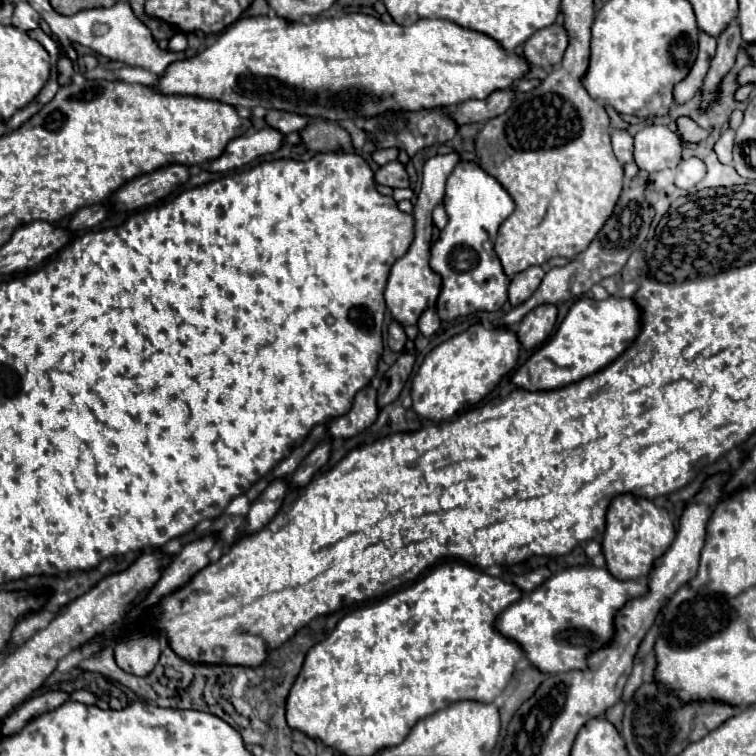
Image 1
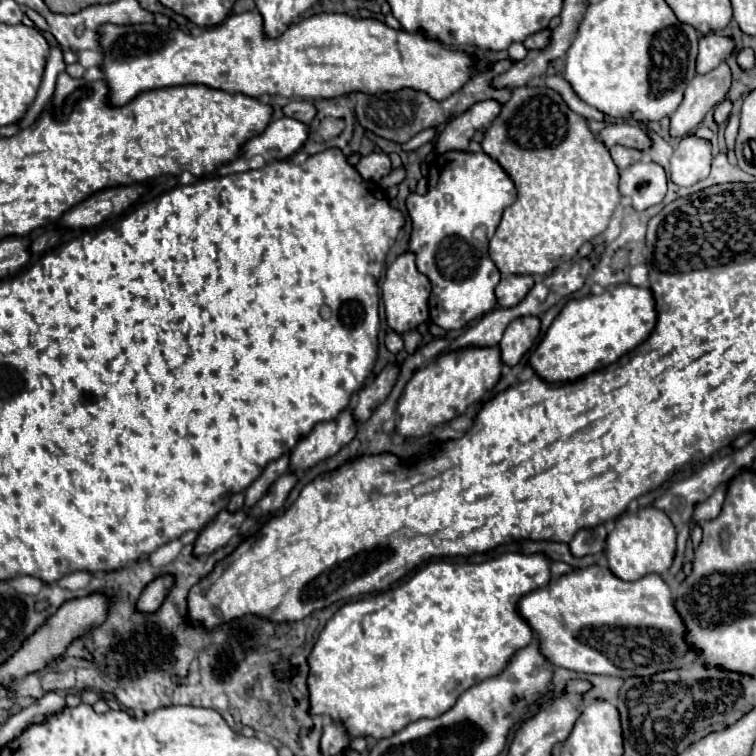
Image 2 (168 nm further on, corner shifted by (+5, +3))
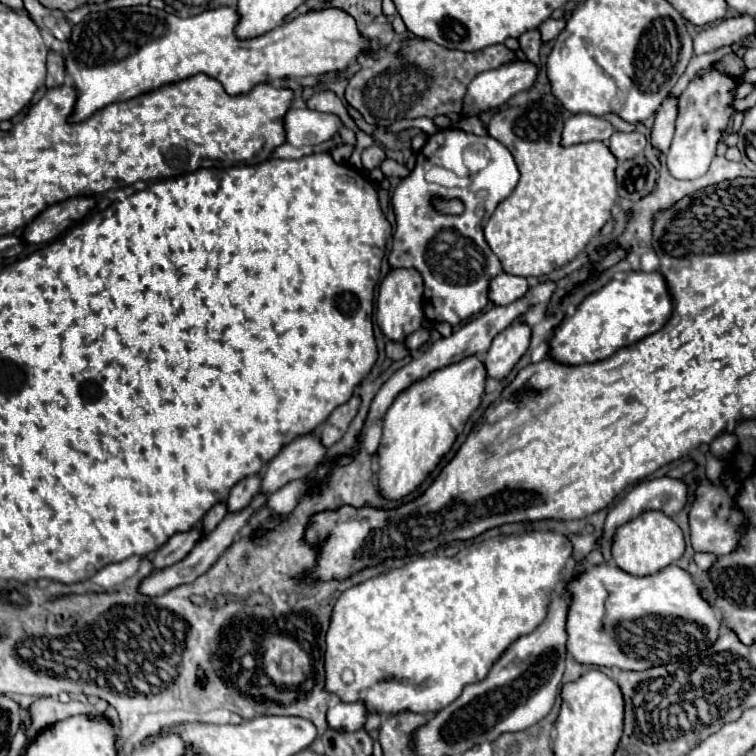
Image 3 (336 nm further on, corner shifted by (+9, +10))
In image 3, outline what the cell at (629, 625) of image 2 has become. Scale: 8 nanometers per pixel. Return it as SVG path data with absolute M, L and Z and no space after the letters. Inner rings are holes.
M604 562L572 576L564 588L570 596L566 652L580 664L648 670L698 656L714 644L720 630L714 608L702 600L692 576L676 564L656 574L632 576Z

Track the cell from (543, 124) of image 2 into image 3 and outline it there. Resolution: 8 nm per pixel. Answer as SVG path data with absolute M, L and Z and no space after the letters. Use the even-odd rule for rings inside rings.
M544 98L532 100L524 108L502 108L488 122L488 134L504 144L520 170L520 182L514 192L498 204L488 224L484 226L484 238L492 252L498 256L504 272L514 276L544 276L554 268L560 268L574 260L578 252L600 232L608 222L610 210L618 198L616 192L616 158L604 142L592 140L586 144L562 146L560 132L564 130L564 114L558 102L548 102Z

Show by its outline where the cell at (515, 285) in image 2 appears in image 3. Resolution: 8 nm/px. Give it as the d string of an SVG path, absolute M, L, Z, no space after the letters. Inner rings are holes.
M498 274L496 278L490 280L490 292L488 298L496 304L496 306L508 306L514 300L522 298L528 290L528 282L526 278L520 276L512 276L512 274Z

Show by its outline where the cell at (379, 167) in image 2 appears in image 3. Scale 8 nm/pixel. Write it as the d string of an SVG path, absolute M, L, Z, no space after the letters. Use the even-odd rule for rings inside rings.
M372 144L370 148L364 148L364 150L362 150L362 166L364 166L364 170L368 170L368 172L374 170L374 168L378 168L384 158L386 158L384 150L382 150L380 146L376 146L376 144Z

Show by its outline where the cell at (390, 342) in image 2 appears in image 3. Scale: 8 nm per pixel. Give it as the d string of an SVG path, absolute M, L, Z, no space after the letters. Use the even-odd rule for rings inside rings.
M386 340L386 356L392 360L402 360L404 356L408 356L408 350L404 344L394 342L394 340Z

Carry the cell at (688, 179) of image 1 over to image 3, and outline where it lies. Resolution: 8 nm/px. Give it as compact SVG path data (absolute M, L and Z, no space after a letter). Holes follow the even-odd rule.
M712 66L698 72L696 78L688 84L688 88L680 94L680 108L678 108L678 120L676 120L676 134L672 140L672 146L666 156L666 166L670 174L678 180L694 180L708 172L710 160L716 152L716 146L720 142L722 132L728 126L728 120L732 116L732 110L728 104L732 102L730 90L736 86L736 80L730 76L724 76Z

